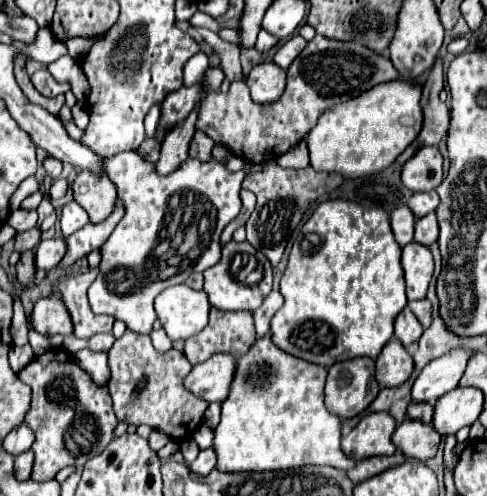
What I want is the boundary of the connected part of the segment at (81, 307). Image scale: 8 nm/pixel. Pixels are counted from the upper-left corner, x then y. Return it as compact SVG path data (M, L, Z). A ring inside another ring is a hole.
M97 268L77 274L71 278L63 278L59 284L59 294L71 314L73 320L73 334L77 338L89 338L97 332L111 332L113 328L113 316L97 316L93 314L89 300L87 300L87 288L97 276Z

